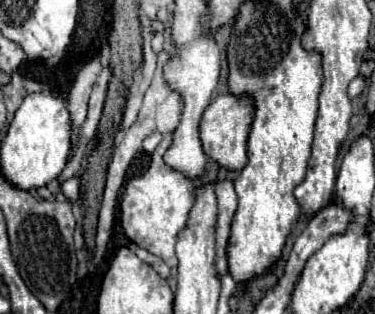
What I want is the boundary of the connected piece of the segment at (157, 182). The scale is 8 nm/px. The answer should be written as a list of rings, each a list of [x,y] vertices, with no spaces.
[[[167,134],[157,146],[157,150],[153,152],[153,160],[149,168],[127,184],[121,200],[121,226],[131,242],[163,258],[167,266],[177,266],[175,238],[181,226],[185,226],[187,222],[193,204],[195,184],[183,174],[177,174],[177,170],[169,170],[169,166],[165,166],[163,154],[169,148],[169,142],[171,142],[171,134]]]

